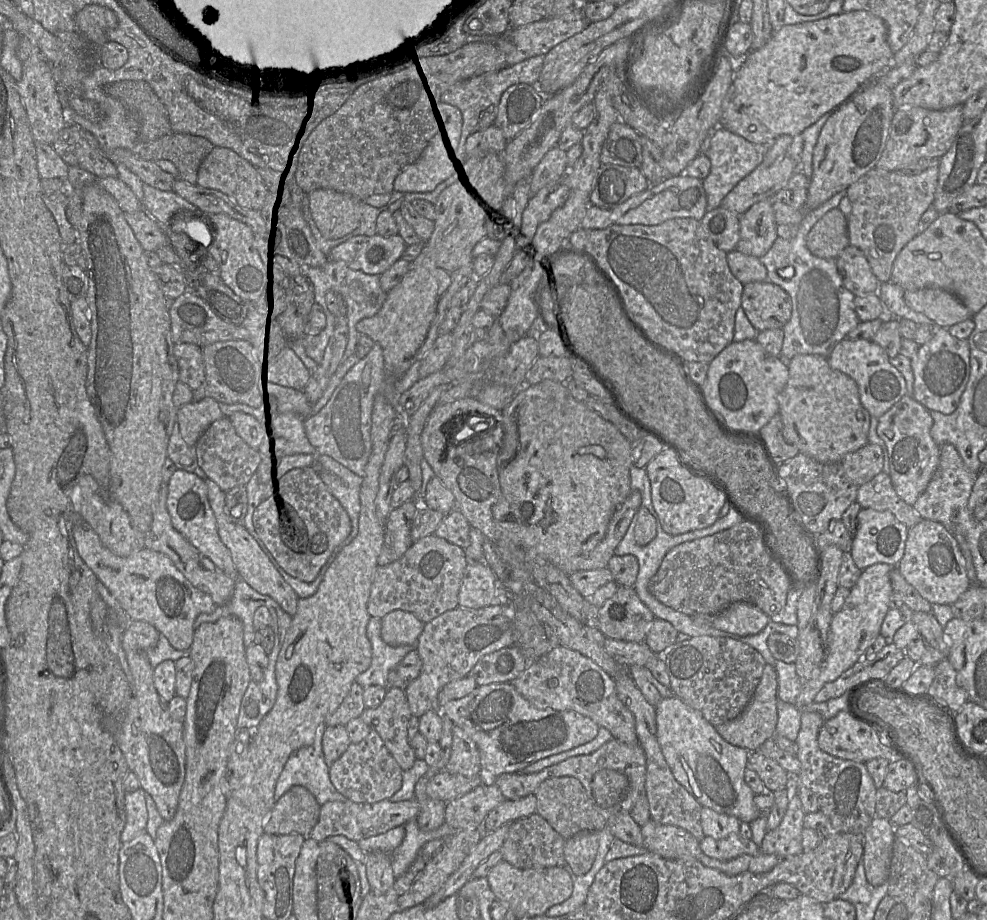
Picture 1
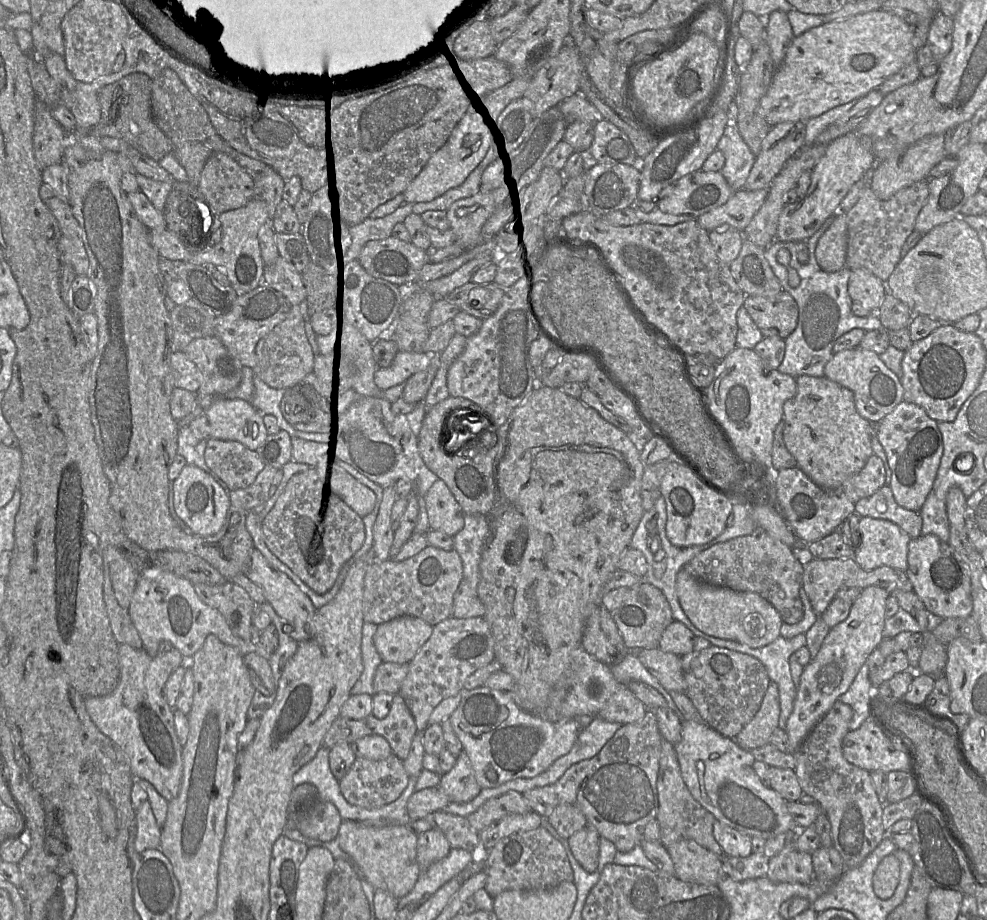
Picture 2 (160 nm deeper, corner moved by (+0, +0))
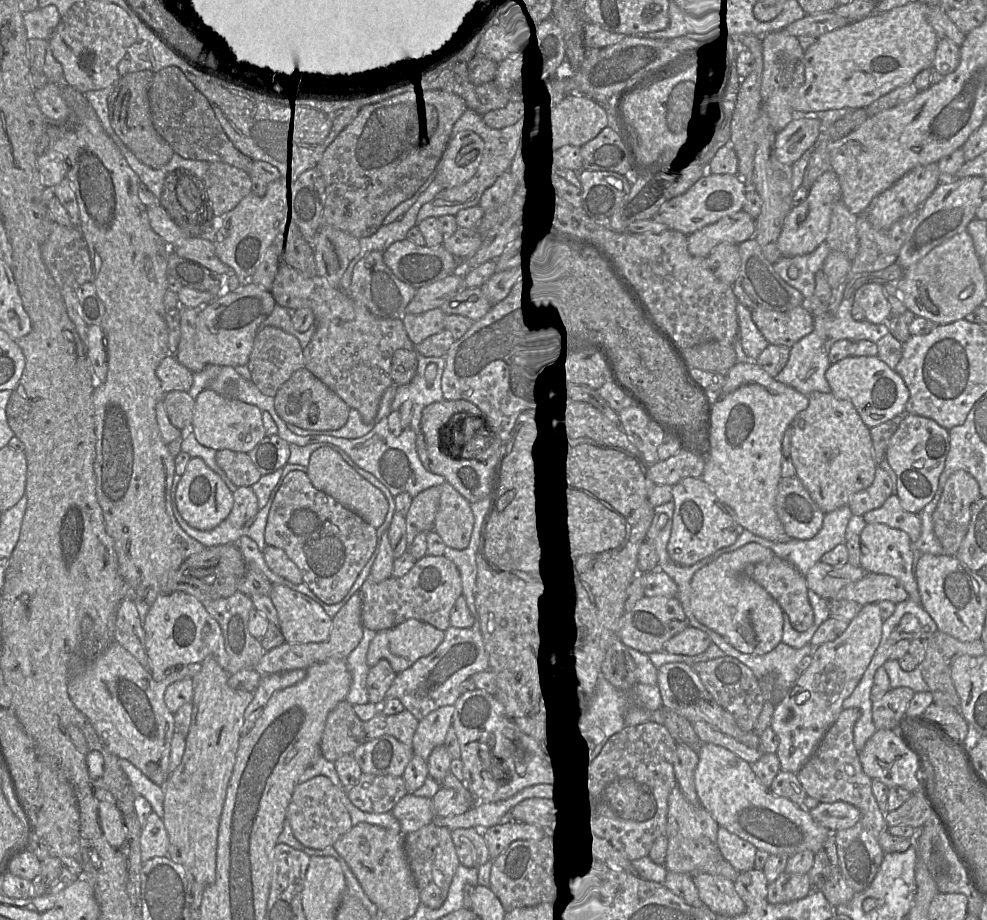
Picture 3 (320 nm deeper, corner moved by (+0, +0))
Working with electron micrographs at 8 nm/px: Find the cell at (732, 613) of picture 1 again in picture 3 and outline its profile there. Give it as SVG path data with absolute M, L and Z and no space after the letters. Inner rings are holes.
M749 543L703 566L691 580L690 603L697 620L742 653L763 655L782 642L782 608L762 586L747 577L744 571L747 565L760 563L774 556L769 548Z

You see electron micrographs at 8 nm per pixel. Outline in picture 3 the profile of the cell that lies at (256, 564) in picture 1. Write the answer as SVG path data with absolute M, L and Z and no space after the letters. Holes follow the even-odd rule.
M273 584L269 597L277 610L278 626L286 642L292 644L320 643L329 639L332 618L314 600L280 584Z

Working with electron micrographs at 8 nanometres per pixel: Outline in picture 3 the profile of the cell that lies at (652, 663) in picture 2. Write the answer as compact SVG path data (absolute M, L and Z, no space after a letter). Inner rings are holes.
M684 662L666 663L657 669L657 674L665 709L677 713L691 723L704 721L749 747L760 748L760 735L753 731L746 732L739 727L734 717L721 707L707 691L692 665Z

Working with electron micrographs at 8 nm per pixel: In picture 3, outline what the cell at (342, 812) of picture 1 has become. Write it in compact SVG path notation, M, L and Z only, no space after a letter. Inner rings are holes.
M457 828L451 830L451 837L461 865L479 868L491 860L481 830L477 828Z

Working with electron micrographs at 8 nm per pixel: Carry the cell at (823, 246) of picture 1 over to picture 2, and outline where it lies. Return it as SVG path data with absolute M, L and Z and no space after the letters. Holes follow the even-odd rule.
M838 211L816 245L815 257L820 268L832 273L846 266L847 247L847 217L846 213Z

